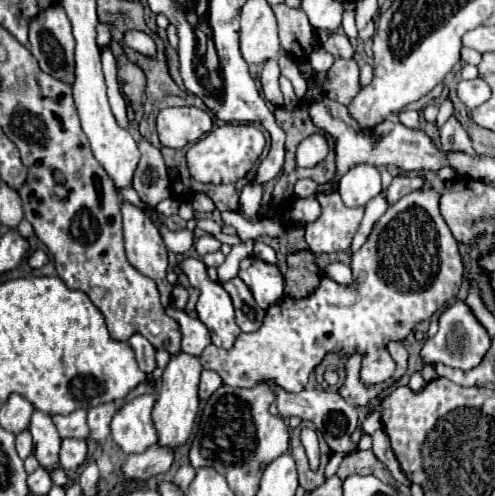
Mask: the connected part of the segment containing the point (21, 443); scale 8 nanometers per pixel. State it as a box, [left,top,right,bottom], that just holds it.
[17,430,33,460]

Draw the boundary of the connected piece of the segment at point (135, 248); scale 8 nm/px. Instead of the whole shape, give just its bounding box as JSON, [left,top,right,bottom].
[121,202,173,306]

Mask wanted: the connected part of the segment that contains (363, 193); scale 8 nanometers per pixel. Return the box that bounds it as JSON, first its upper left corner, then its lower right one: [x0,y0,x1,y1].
[339,164,381,208]

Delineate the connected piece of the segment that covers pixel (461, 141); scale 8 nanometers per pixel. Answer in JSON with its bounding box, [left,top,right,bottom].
[441,114,475,154]

